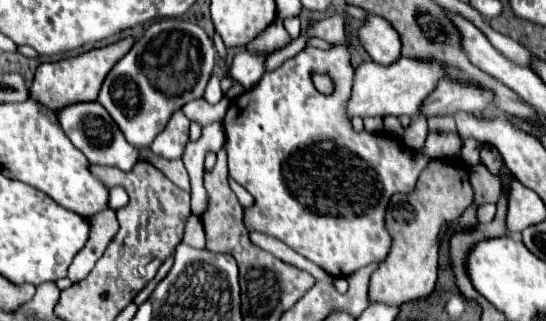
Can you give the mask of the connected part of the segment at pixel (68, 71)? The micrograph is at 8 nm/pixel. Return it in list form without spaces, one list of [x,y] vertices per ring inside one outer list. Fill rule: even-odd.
[[[123,38],[115,44],[109,44],[103,48],[93,48],[89,52],[83,52],[83,54],[67,58],[67,60],[41,64],[37,68],[33,84],[31,84],[31,98],[37,100],[39,104],[49,106],[51,110],[59,110],[59,108],[65,108],[67,104],[75,104],[75,102],[95,102],[107,72],[113,68],[115,60],[121,60],[129,52],[131,44],[135,44],[135,38]]]

